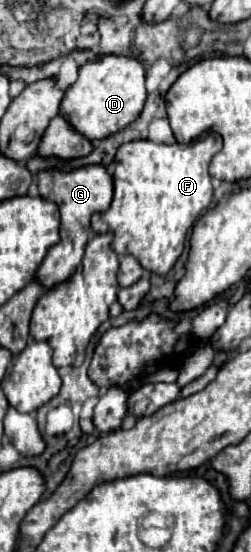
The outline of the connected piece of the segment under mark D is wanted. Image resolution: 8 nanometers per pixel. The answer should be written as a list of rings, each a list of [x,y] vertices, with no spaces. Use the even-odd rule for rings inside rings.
[[[101,55],[101,61],[93,59],[79,67],[79,77],[65,91],[59,105],[59,113],[67,117],[67,123],[75,131],[83,133],[89,141],[95,141],[109,137],[133,123],[143,111],[145,99],[147,91],[143,65],[133,57]]]

